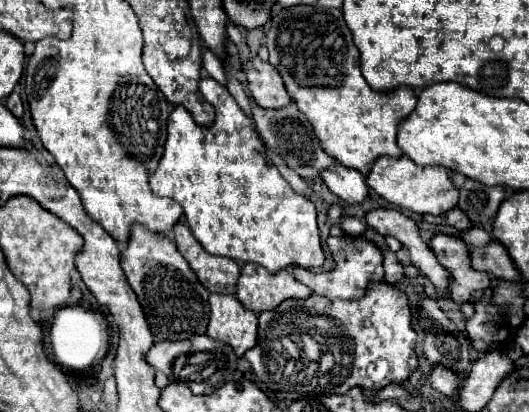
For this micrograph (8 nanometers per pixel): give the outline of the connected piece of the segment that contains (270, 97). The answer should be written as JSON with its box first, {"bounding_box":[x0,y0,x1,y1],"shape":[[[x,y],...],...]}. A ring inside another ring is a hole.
{"bounding_box":[226,20,292,109],"shape":[[[230,20],[226,25],[228,38],[239,48],[240,61],[244,63],[244,75],[248,81],[250,95],[256,105],[262,109],[282,109],[292,99],[286,93],[284,81],[280,73],[268,61],[262,61],[258,55],[252,57],[245,43],[243,43],[243,29],[234,25]]]}

